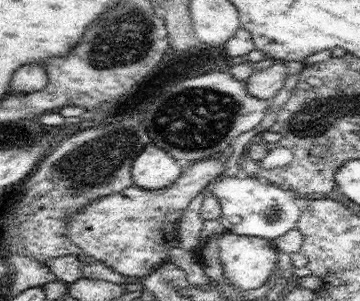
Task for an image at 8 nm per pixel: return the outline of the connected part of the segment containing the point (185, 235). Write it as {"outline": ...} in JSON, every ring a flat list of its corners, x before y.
{"outline":[[199,193,190,206,184,209,181,219,178,221,177,231,178,238,180,239,179,247,186,250,196,250,200,247,200,233,204,219,201,217,200,209,202,206,204,193]]}

